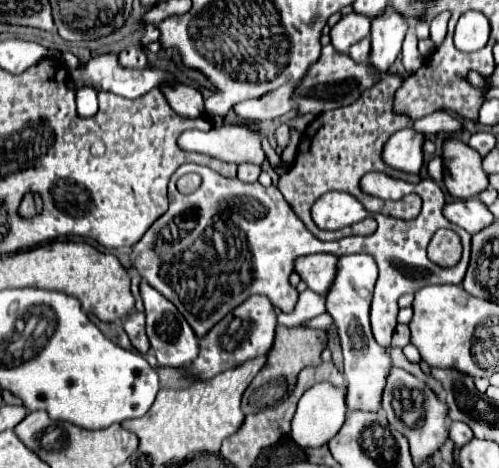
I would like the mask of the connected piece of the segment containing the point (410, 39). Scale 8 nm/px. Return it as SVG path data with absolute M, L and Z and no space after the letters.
M409 29L402 44L402 63L405 70L413 74L424 63L424 58L418 50L418 38L413 29Z

